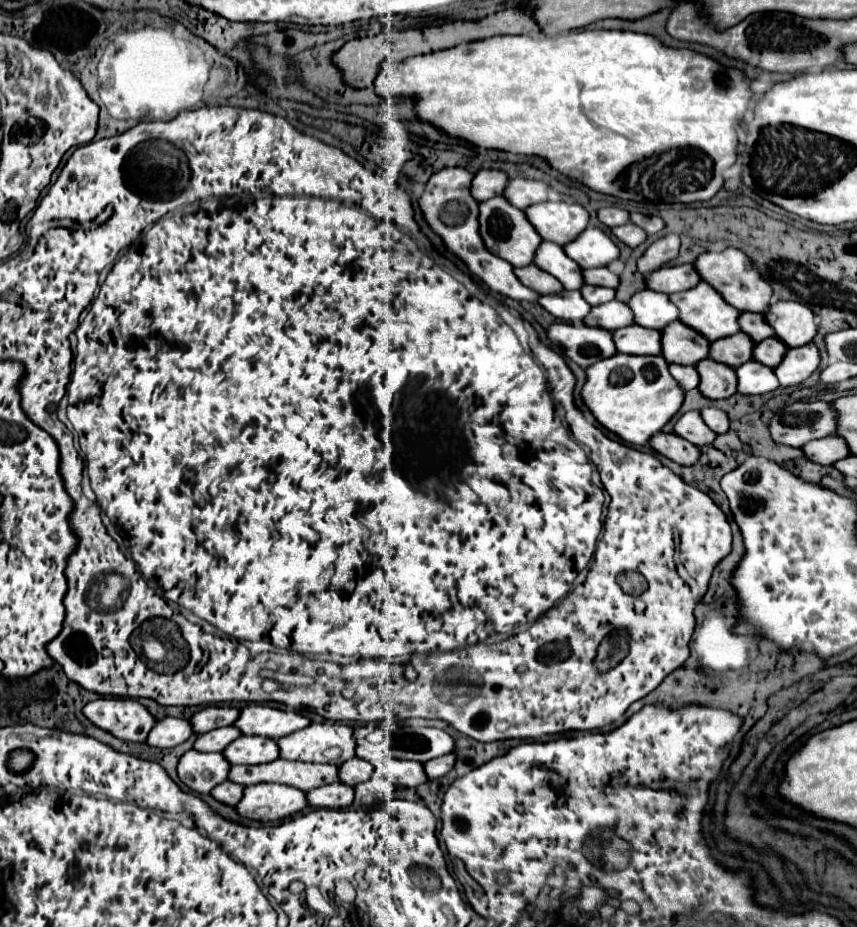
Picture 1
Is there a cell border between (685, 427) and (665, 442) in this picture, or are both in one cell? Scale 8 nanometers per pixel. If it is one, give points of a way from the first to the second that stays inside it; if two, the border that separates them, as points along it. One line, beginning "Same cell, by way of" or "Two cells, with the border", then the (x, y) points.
Two cells, with the border (674, 432), (675, 435), (679, 435), (685, 441), (689, 441), (689, 443), (696, 445), (702, 450)

